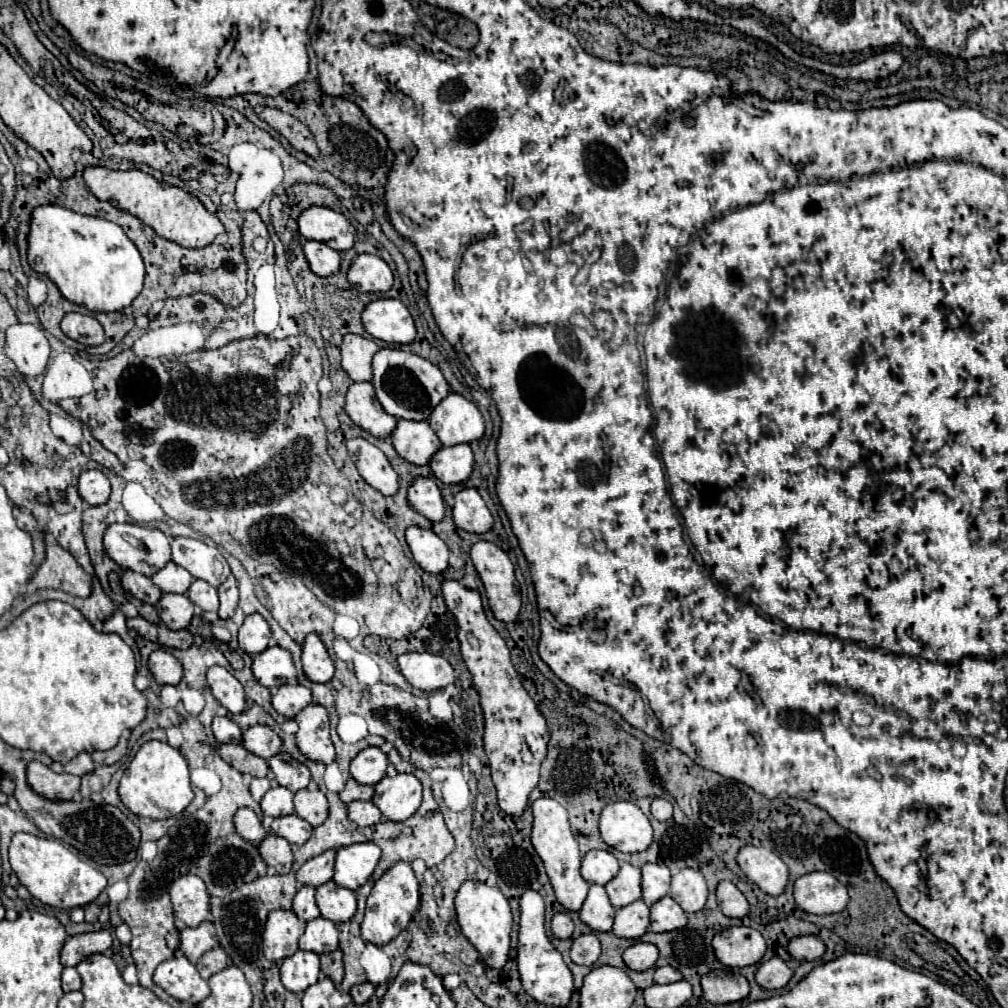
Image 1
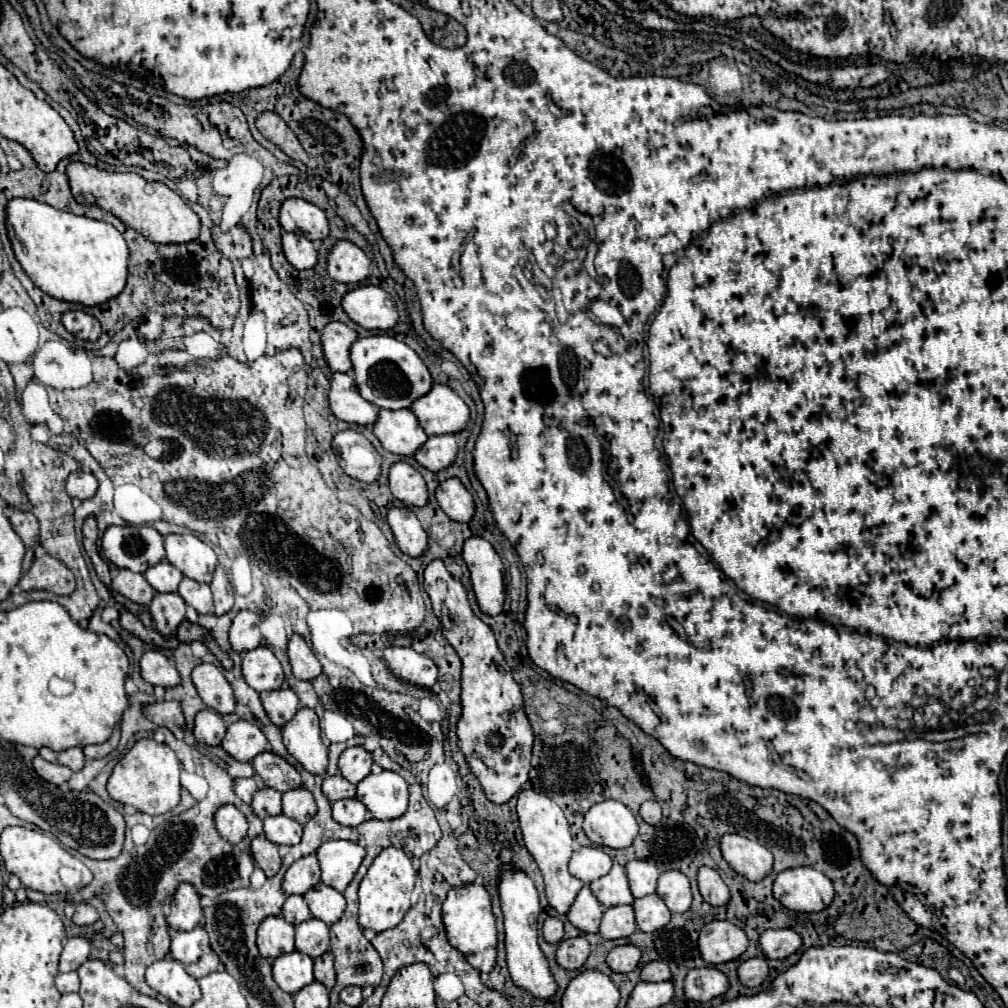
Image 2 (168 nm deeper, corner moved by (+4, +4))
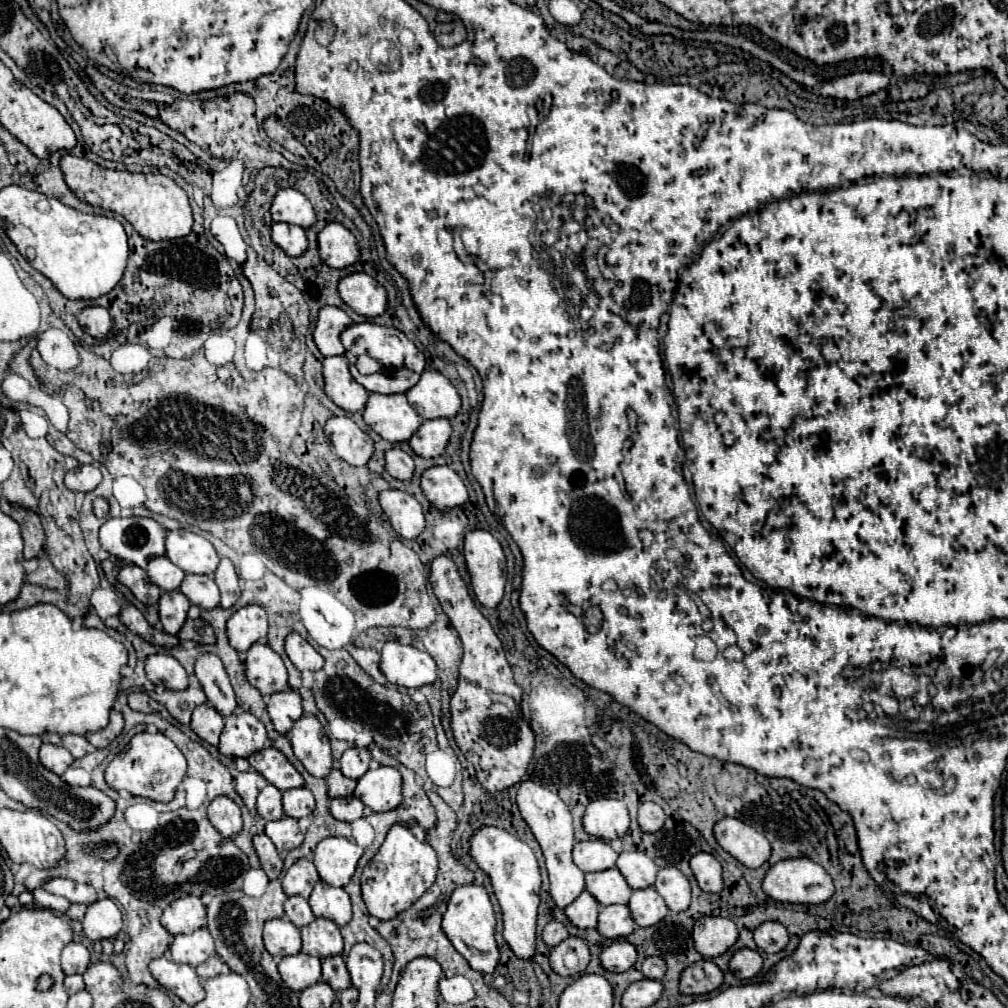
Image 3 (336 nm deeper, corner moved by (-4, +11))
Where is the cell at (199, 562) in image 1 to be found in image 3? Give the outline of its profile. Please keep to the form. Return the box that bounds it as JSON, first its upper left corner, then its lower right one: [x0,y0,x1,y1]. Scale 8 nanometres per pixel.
[165,530,219,576]

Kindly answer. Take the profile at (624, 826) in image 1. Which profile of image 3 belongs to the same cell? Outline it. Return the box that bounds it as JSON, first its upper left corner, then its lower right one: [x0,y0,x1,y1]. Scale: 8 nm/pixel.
[583,798,629,840]

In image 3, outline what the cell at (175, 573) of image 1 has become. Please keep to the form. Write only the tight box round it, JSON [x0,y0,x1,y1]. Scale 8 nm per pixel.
[147,556,185,590]

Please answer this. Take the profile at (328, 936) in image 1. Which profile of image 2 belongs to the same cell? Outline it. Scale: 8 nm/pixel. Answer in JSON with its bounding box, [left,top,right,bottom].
[295,919,329,959]

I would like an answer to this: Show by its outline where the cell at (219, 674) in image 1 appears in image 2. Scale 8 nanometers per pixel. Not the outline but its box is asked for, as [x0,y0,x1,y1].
[191,663,235,715]

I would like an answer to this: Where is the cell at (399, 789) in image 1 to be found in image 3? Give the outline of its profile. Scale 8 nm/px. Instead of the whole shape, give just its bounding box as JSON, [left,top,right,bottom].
[353,766,401,812]

